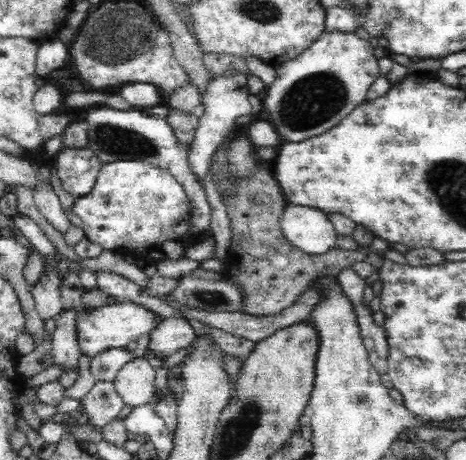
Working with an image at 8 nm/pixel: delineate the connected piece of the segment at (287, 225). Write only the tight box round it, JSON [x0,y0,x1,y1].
[280,203,338,255]

